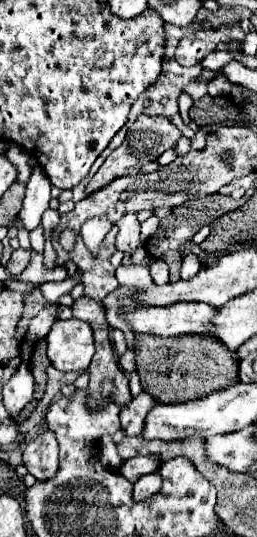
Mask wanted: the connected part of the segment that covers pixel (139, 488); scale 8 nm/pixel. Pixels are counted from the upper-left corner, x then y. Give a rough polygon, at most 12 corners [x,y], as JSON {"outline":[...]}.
{"outline":[[158,472],[142,476],[134,484],[134,500],[146,502],[160,492]]}

